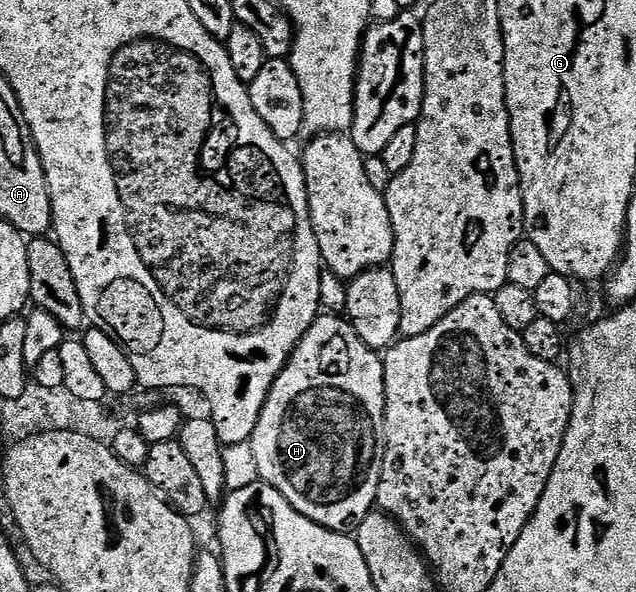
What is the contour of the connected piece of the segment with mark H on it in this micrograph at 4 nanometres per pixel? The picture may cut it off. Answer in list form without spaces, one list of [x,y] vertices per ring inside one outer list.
[[[324,313],[315,319],[315,323],[308,328],[305,336],[295,345],[290,362],[277,376],[275,383],[272,384],[267,403],[264,404],[261,416],[255,425],[250,444],[259,469],[259,477],[273,488],[277,488],[277,492],[281,492],[281,496],[285,496],[285,500],[289,500],[289,504],[293,504],[293,508],[297,512],[301,512],[318,526],[324,526],[326,530],[350,531],[350,526],[351,529],[358,527],[359,523],[365,520],[365,516],[376,509],[379,500],[379,485],[381,484],[385,449],[385,438],[381,433],[384,416],[385,376],[383,375],[382,357],[366,346],[365,340],[358,335],[346,317],[340,316],[338,313]]]

